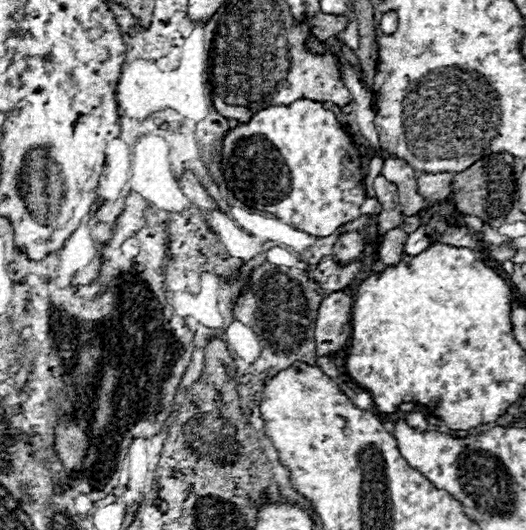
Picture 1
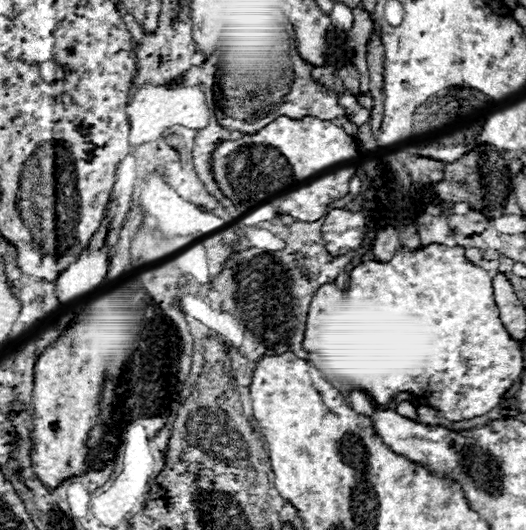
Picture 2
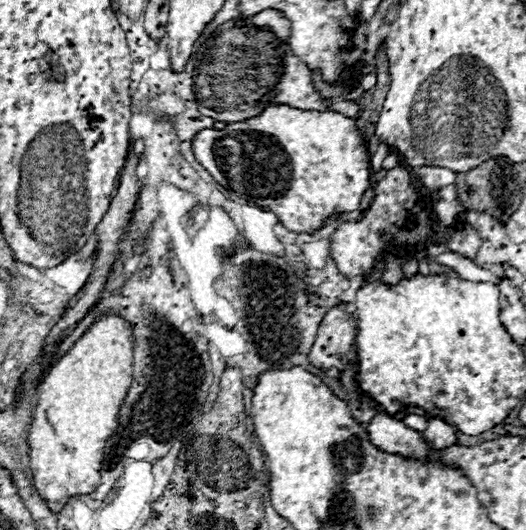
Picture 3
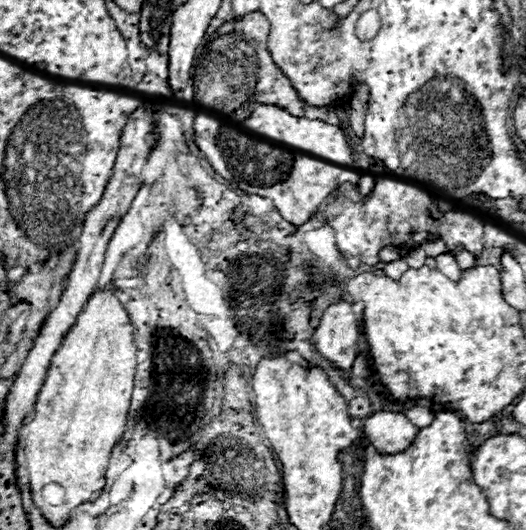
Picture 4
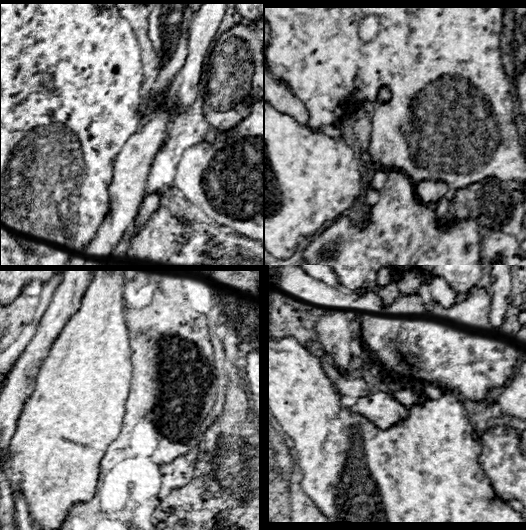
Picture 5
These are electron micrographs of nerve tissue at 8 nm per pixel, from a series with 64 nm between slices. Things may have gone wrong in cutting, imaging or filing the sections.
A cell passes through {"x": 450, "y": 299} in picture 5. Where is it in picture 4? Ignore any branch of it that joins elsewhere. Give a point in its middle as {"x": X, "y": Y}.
{"x": 446, "y": 264}

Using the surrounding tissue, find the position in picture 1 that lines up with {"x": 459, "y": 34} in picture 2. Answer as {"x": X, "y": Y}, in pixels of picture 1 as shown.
{"x": 453, "y": 13}

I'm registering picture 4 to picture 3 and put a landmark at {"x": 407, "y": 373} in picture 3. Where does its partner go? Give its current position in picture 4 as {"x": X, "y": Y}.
{"x": 414, "y": 360}

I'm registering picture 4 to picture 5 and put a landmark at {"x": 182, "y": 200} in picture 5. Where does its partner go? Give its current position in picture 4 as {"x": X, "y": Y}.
{"x": 198, "y": 165}

